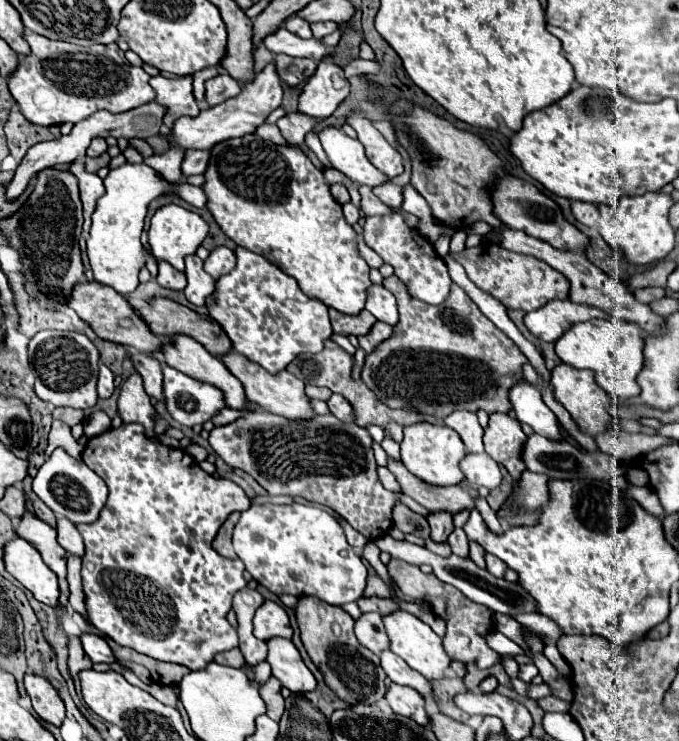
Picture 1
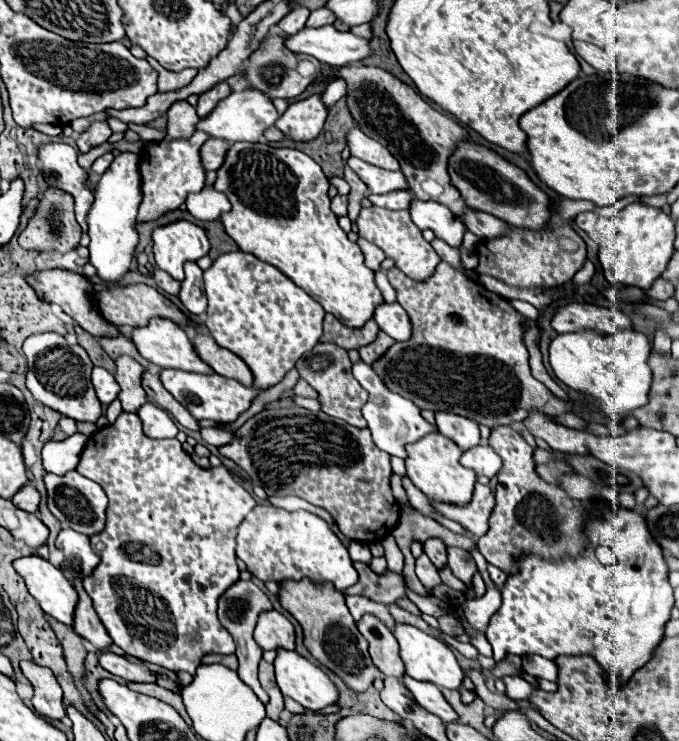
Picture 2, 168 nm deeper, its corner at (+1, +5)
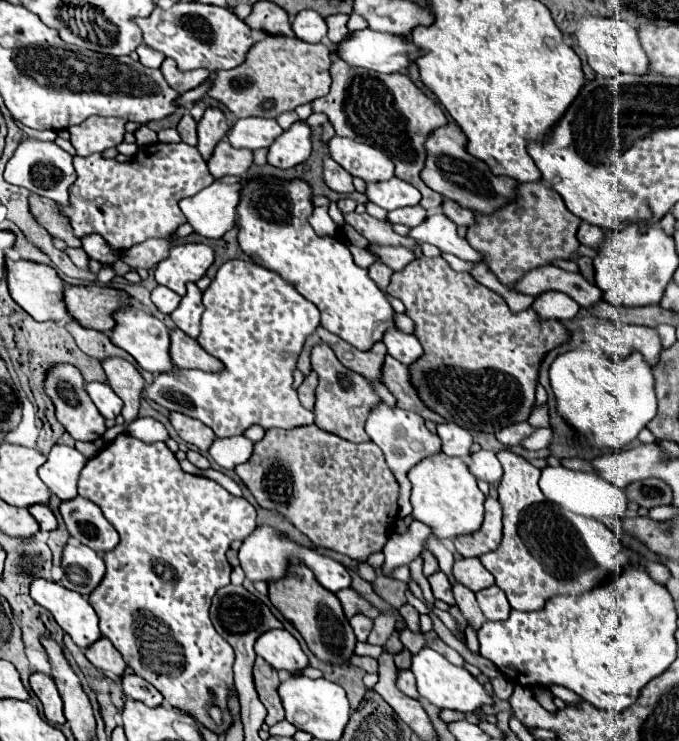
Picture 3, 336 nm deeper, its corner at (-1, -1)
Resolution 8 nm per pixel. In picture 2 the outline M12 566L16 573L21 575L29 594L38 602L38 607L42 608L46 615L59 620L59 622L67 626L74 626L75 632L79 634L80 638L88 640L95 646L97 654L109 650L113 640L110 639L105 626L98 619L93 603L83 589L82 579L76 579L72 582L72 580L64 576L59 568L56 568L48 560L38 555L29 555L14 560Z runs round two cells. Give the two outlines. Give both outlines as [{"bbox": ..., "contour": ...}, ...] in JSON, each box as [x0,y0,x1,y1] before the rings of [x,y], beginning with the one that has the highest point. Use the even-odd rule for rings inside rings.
[{"bbox":[12,555,79,626],"contour":[[[29,555],[14,560],[12,566],[16,573],[21,575],[29,594],[38,602],[38,607],[42,608],[46,615],[67,626],[74,626],[75,609],[79,596],[72,580],[67,579],[59,568],[38,555]]]},{"bbox":[73,579,113,654],"contour":[[[82,579],[73,581],[75,589],[77,589],[79,600],[75,609],[74,628],[80,638],[84,638],[95,646],[97,654],[109,650],[109,646],[113,644],[109,633],[106,632],[97,614],[94,611],[93,603],[87,592],[83,589]]]}]

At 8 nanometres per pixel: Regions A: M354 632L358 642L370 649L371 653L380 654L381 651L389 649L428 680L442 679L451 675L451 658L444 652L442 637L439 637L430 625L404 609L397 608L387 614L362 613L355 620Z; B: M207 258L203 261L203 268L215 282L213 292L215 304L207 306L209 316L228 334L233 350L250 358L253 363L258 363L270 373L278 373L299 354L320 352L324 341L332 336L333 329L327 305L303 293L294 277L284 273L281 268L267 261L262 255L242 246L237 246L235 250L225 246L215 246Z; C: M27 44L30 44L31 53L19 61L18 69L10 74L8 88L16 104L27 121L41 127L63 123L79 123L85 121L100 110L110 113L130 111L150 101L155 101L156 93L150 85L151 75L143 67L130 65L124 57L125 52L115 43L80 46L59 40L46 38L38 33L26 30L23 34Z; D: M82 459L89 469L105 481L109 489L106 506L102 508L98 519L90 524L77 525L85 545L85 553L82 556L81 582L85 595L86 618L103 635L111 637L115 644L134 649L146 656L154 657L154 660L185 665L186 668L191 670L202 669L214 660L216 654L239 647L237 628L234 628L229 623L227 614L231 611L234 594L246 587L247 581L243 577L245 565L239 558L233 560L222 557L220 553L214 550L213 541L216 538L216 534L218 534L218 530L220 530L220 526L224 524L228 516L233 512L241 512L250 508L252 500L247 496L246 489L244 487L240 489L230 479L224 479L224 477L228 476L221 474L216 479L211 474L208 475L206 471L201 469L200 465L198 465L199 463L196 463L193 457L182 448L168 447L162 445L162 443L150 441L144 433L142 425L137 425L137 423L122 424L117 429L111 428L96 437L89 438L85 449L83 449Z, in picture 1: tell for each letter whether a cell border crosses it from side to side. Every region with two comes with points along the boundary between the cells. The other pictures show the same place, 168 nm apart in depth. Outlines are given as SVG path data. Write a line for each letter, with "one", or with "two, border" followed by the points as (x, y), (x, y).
A: two, border (381, 614), (380, 618), (388, 639), (389, 648)
B: two, border (235, 250), (236, 262), (234, 267), (223, 274), (216, 282)
C: one
D: one

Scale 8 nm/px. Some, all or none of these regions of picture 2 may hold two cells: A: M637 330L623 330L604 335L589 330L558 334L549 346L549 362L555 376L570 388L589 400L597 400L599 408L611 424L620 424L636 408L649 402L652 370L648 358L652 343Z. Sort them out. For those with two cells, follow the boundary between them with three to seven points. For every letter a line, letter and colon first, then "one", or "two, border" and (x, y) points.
A: one

